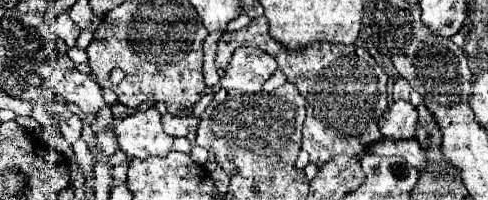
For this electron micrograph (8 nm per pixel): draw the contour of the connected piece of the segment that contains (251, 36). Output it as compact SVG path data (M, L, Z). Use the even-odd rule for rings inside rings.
M259 17L253 19L245 29L225 33L219 39L215 57L217 67L225 70L234 50L242 45L259 47L275 57L279 71L283 71L287 81L295 83L299 93L305 97L307 119L303 125L301 149L309 153L311 163L317 167L323 167L335 155L349 155L361 161L367 155L367 149L371 149L375 141L383 139L379 119L383 113L387 113L387 75L363 47L315 43L305 49L291 51L273 41L267 19Z

